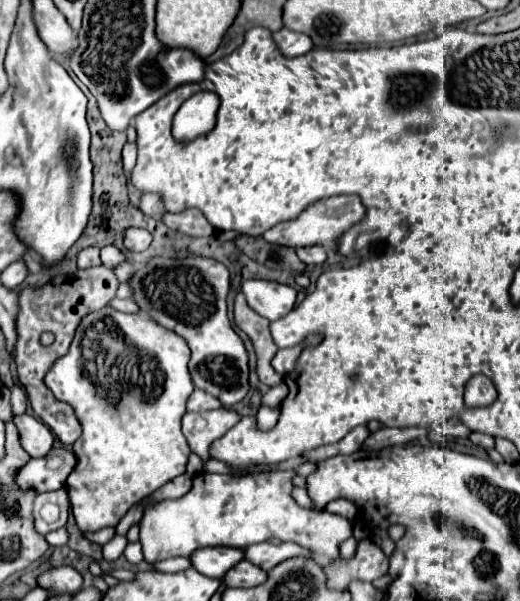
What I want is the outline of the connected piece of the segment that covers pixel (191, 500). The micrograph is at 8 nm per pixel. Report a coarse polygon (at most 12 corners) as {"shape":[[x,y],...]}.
{"shape":[[295,471],[199,473],[147,503],[147,563],[271,537],[329,559],[353,523],[291,497]]}

